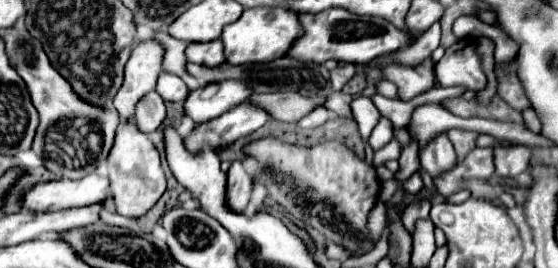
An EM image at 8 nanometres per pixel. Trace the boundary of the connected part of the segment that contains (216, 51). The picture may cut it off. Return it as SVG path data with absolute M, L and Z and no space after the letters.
M215 40L215 42L205 42L205 44L199 44L199 42L193 42L187 46L187 60L193 62L193 64L199 64L199 66L211 66L211 68L217 68L221 64L225 64L225 54L223 54L223 44L221 40Z

